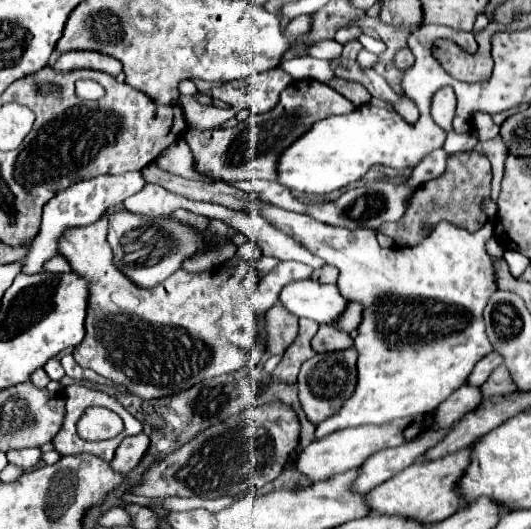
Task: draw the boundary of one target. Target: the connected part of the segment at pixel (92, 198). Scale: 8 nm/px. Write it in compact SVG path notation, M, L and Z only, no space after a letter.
M131 171L131 173L123 173L123 175L103 175L90 180L81 180L77 185L69 185L67 189L55 193L55 197L51 197L51 201L47 201L47 205L43 207L41 231L35 237L35 243L31 247L31 253L23 261L23 273L31 273L31 275L33 273L41 273L43 271L43 263L47 259L51 259L55 253L59 253L57 239L59 239L59 235L65 229L95 223L111 207L117 207L127 197L139 193L143 189L143 185L145 185L143 183L143 175L139 171Z

